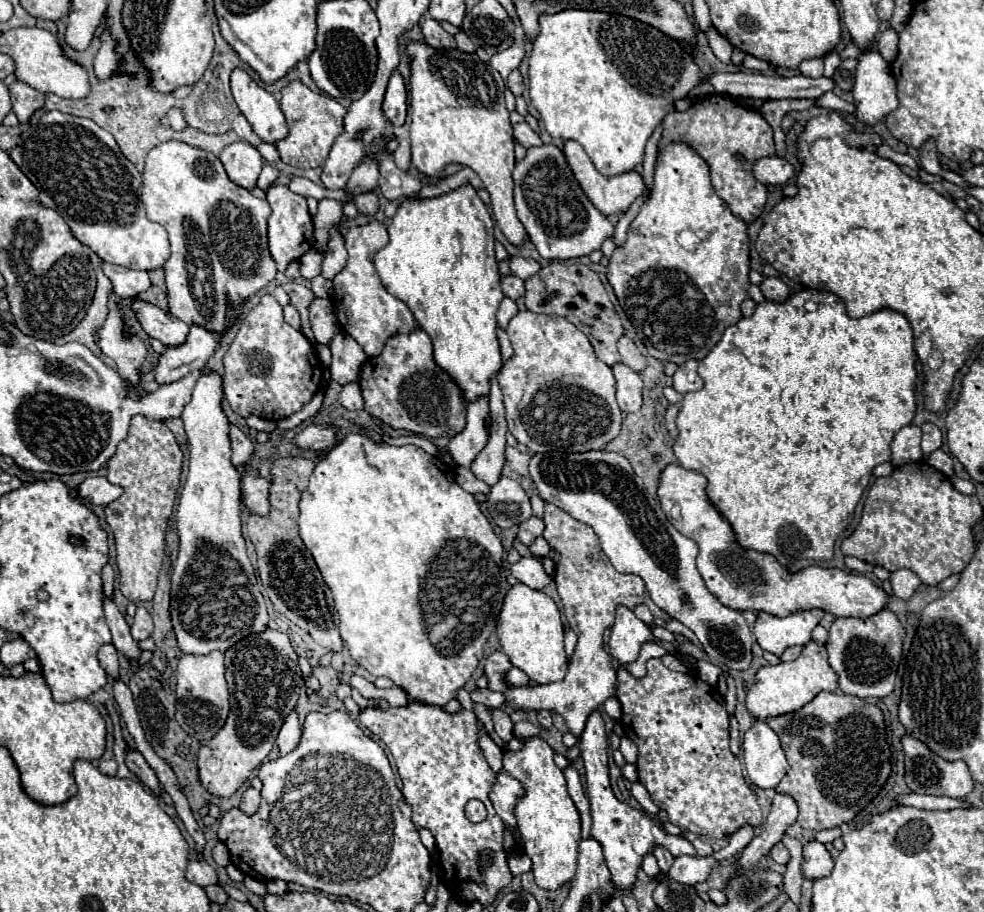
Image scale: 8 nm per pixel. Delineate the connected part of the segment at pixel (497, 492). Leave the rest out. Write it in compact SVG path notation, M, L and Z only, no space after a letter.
M501 477L499 483L491 487L487 511L497 527L509 529L531 517L531 503L519 481Z

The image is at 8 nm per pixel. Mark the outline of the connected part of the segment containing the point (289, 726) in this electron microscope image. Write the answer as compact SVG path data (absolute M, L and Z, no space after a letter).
M289 713L289 717L285 719L281 731L279 731L279 737L277 737L277 745L279 745L279 755L287 755L291 753L297 745L299 745L299 739L301 739L301 725L297 721L297 713Z

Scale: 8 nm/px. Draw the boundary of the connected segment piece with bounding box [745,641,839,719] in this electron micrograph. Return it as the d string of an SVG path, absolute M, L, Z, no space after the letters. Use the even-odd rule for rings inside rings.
M809 641L795 661L761 667L755 675L753 687L747 691L745 705L755 719L767 719L767 717L785 715L785 713L801 709L821 691L829 691L829 693L839 691L837 673L833 673L831 665L829 665L825 645L817 643L817 641Z

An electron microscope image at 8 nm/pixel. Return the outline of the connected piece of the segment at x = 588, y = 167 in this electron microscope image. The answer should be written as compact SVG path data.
M565 141L565 149L563 149L565 157L567 157L567 163L569 167L573 169L573 175L575 179L579 181L581 189L587 193L589 201L603 213L603 215L611 215L611 213L621 213L625 211L645 189L645 183L643 183L643 177L633 169L633 171L627 171L627 173L621 173L621 175L601 175L595 165L591 163L591 159L587 157L587 153L583 151L583 147L577 143L577 141Z

